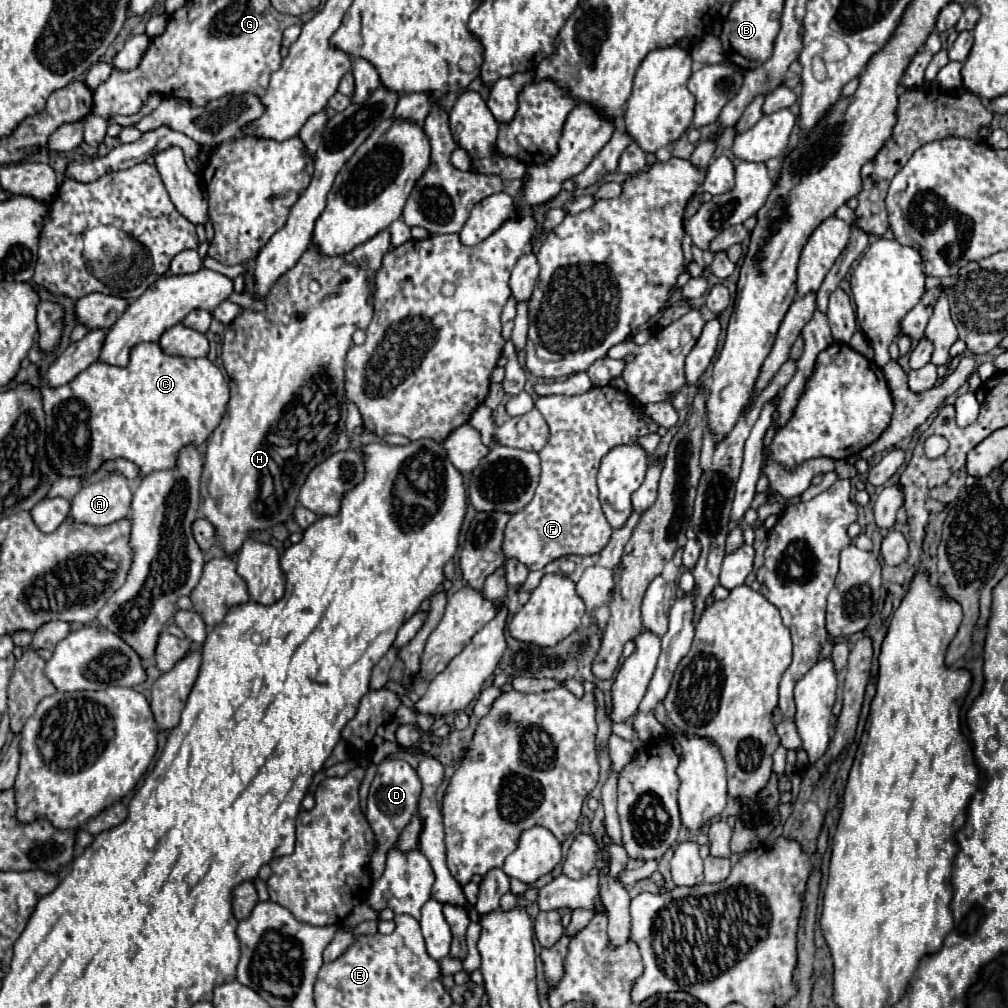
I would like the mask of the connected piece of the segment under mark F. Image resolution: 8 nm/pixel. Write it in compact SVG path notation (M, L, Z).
M613 385L593 387L577 397L567 397L567 395L539 397L535 401L535 409L539 409L539 413L545 417L549 425L549 441L539 451L541 479L533 501L523 511L515 513L509 519L501 545L505 559L517 559L529 571L543 569L547 563L567 555L595 555L607 545L613 529L607 523L597 499L597 469L601 465L601 457L605 457L605 453L609 453L609 449L617 445L639 443L641 437L657 433L659 429L659 425L649 415L645 415L643 407L635 403L627 391L621 391Z

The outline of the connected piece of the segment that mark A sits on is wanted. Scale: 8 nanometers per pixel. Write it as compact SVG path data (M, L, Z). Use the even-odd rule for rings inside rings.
M113 471L101 481L89 483L75 495L71 503L71 517L77 523L105 527L125 519L131 511L129 505L131 489L127 479Z

